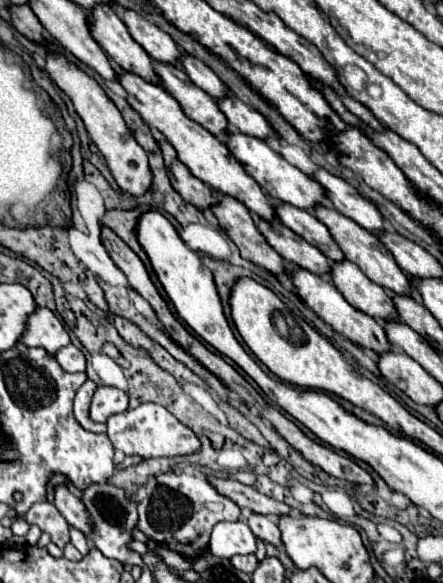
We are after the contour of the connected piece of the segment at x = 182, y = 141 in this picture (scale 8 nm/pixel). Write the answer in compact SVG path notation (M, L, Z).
M118 70L116 80L128 92L128 98L126 98L128 104L142 116L142 120L148 126L152 126L152 128L156 128L158 132L164 134L164 138L178 152L178 160L184 162L196 178L200 178L204 184L212 186L220 194L228 194L228 196L240 200L242 204L246 204L248 210L256 212L260 218L264 218L268 222L274 220L272 202L266 198L266 194L262 192L258 182L244 172L240 162L228 152L228 148L220 140L216 140L216 136L212 136L208 130L204 130L198 122L192 122L180 110L180 104L160 84L148 82L148 80L140 78L140 76L132 74L132 72L126 72L126 70Z

